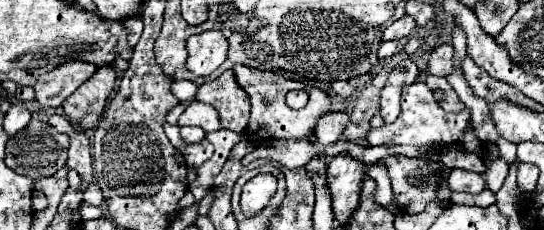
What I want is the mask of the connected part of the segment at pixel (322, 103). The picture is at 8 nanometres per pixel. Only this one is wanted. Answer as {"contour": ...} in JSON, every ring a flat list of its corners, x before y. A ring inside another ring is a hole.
{"contour":[[236,64,232,68,232,72,236,74,238,84,248,92,250,102,252,102,252,112,250,112,246,130,249,138,258,140,258,142,262,142,262,140,310,140,312,142,314,140,314,130,316,130,318,120,324,114,328,114,330,108,332,108,332,96,326,90,316,88,316,86,308,86,304,82,288,80,282,74,276,74,276,72,270,72,270,70,262,72,262,70,242,66,242,64],[294,88,302,88,310,94,310,100,302,110,286,108,286,102,284,102,286,92,294,90]]}

